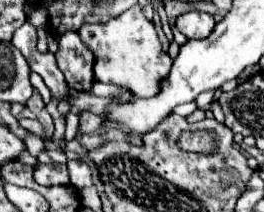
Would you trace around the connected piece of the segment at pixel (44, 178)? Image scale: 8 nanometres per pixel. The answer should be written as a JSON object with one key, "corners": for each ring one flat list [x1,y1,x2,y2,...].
{"corners":[[38,163,34,177,40,185,66,185,66,183,70,183,66,163,50,163,50,165]]}

